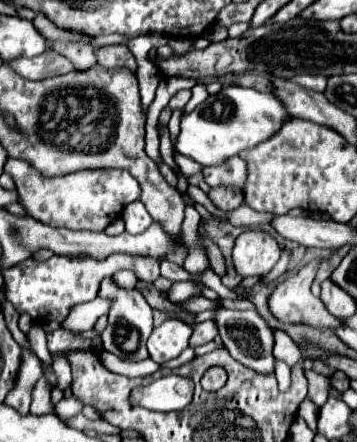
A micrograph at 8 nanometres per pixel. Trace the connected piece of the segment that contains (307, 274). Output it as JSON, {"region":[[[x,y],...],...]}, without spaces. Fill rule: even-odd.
{"region":[[[313,259],[309,261],[305,267],[301,267],[295,275],[289,275],[285,277],[281,283],[277,283],[277,287],[273,289],[271,297],[269,297],[269,311],[279,319],[279,321],[285,321],[285,323],[303,323],[303,325],[311,325],[315,329],[332,328],[337,329],[341,327],[341,321],[335,319],[327,307],[323,305],[323,301],[315,295],[311,295],[311,281],[317,273],[317,267],[319,267],[321,259]],[[315,267],[315,269],[313,269]]]}

